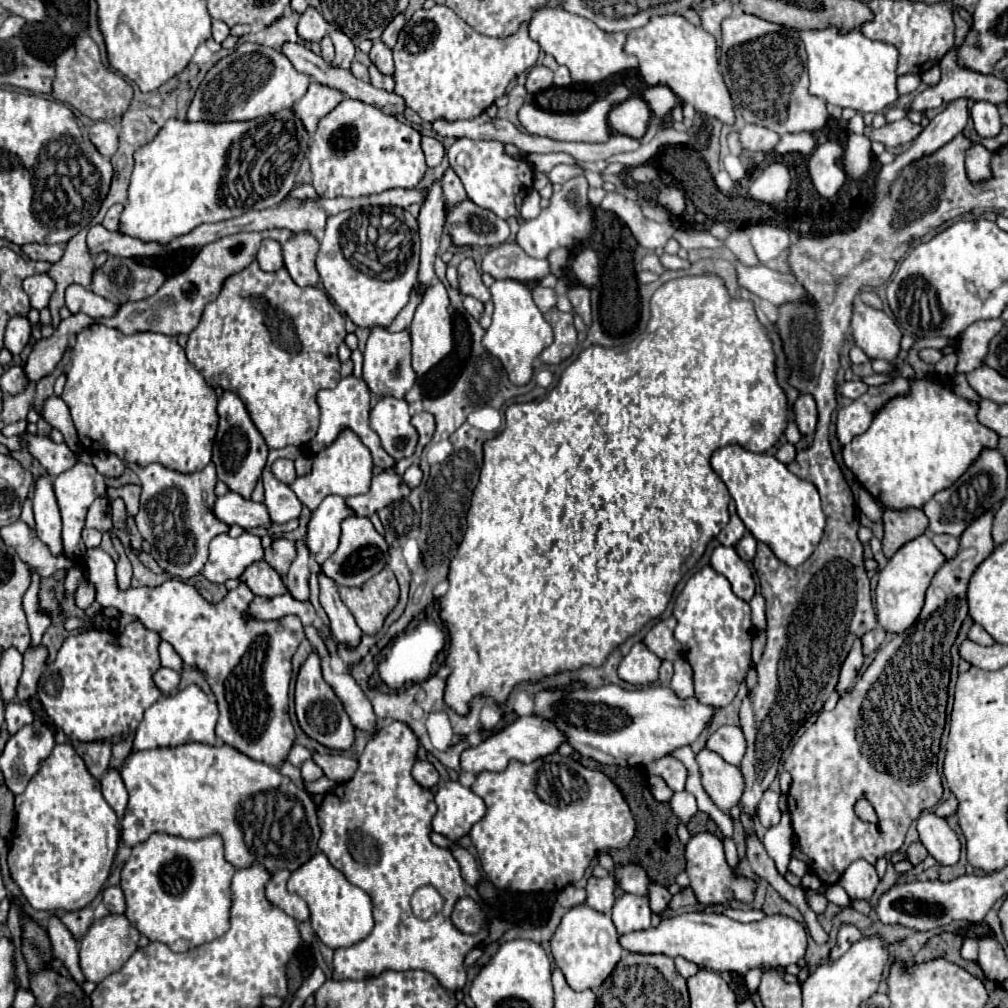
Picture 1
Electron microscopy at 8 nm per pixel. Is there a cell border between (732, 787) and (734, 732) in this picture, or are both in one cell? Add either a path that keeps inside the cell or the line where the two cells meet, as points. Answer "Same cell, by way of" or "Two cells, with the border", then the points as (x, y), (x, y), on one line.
Two cells, with the border (706, 747), (708, 750), (720, 754), (726, 762), (739, 766)

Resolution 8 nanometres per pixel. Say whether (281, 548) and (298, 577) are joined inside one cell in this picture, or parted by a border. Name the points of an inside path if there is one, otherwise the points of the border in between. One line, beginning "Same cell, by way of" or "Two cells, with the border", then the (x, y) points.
Two cells, with the border (284, 580), (287, 578), (290, 566), (292, 565), (292, 562), (295, 560), (295, 557), (297, 556), (295, 542)

